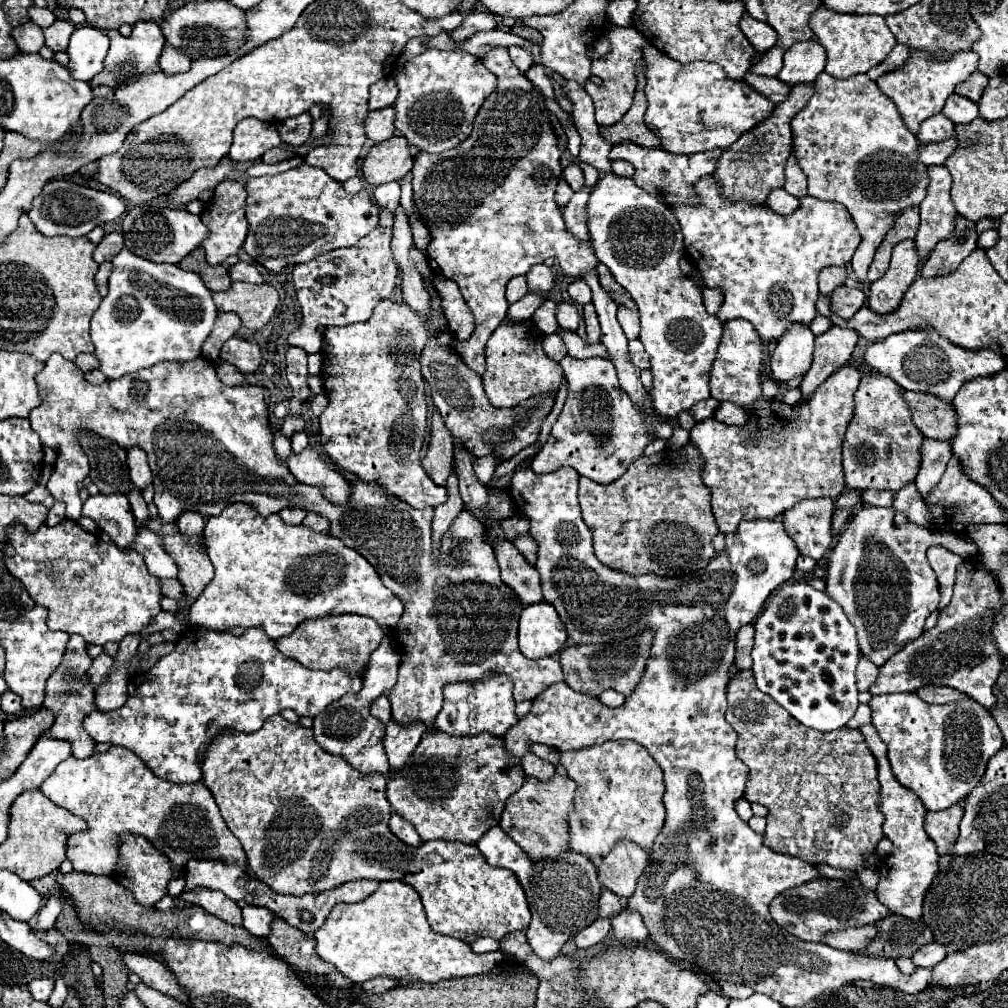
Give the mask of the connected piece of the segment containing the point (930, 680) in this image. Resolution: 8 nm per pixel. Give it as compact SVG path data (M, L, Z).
M966 558L958 566L952 602L948 608L940 610L938 624L932 630L926 630L920 638L908 642L880 668L880 678L870 686L870 694L916 692L936 684L956 688L990 710L996 704L994 684L1004 666L1002 654L992 638L994 616L1000 608L1002 594L998 580L988 574L980 558Z

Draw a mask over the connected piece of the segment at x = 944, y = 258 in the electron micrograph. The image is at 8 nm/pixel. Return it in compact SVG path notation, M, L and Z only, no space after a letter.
M958 218L956 230L952 236L944 242L940 242L930 258L922 266L922 276L934 278L934 276L946 276L958 268L958 264L976 250L978 234L974 230L974 222L968 222L966 218Z

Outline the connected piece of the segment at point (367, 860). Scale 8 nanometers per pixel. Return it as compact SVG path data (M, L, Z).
M280 714L276 716L270 716L264 726L256 732L250 732L250 734L232 734L232 732L222 732L212 746L208 746L208 752L206 752L206 760L204 760L204 786L212 792L218 808L220 808L220 814L222 818L226 820L228 828L232 830L232 834L242 842L242 848L246 852L246 858L248 858L248 868L250 872L266 882L268 886L272 886L272 890L280 892L280 894L292 894L292 896L300 896L300 894L306 894L306 892L312 892L312 894L318 894L318 892L324 892L324 890L330 890L330 888L336 888L344 882L350 882L350 880L358 880L358 878L372 878L372 880L404 880L406 884L414 886L416 892L420 894L422 902L424 902L424 908L426 908L426 914L428 914L428 922L432 926L434 932L440 932L440 934L446 934L446 936L452 936L456 940L462 940L462 942L474 942L476 938L482 938L482 936L488 936L488 938L494 938L496 942L500 942L504 936L516 932L516 930L526 930L528 924L530 924L530 910L528 910L528 902L526 902L526 896L524 896L524 890L520 886L520 882L516 880L516 876L506 870L506 868L494 868L486 862L486 858L482 856L482 852L478 850L478 846L468 846L468 844L462 844L462 842L446 842L446 840L430 840L430 842L422 842L420 846L412 848L412 846L404 846L404 842L400 842L388 828L388 820L390 820L390 802L386 798L386 782L388 778L382 776L382 774L360 774L358 770L354 770L342 756L334 756L334 754L328 754L326 750L322 750L318 746L318 742L314 740L314 734L310 728L304 728L300 726L298 722L288 722L284 720Z

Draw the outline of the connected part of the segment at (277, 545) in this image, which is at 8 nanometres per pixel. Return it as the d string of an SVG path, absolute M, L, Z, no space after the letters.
M232 504L228 508L224 508L222 514L218 516L212 516L204 528L204 546L208 550L208 556L216 568L216 576L212 578L212 582L204 588L204 592L198 596L198 600L190 606L190 624L192 626L202 626L202 628L210 628L210 630L232 630L236 626L242 626L242 628L262 628L266 632L266 636L270 640L278 640L282 636L288 636L294 632L294 628L308 620L308 618L324 618L324 616L338 616L338 614L364 614L364 616L372 616L384 630L388 628L394 628L396 622L400 620L400 614L404 612L402 610L402 602L380 582L380 576L376 574L376 570L372 568L372 564L368 560L364 560L356 550L352 548L346 548L338 538L330 536L330 534L316 534L312 530L308 530L306 526L288 526L282 522L280 516L272 514L272 516L260 516L252 506L246 506L246 504Z

